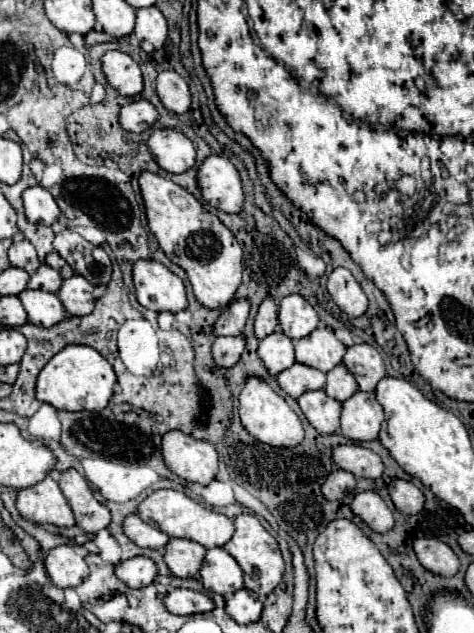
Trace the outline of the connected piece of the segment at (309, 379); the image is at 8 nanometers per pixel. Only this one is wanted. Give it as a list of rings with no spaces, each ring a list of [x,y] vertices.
[[[294,363],[292,367],[280,371],[276,375],[278,385],[284,389],[286,395],[298,399],[302,393],[306,391],[314,391],[314,389],[324,389],[326,383],[326,373],[312,369],[308,365],[302,363]]]

